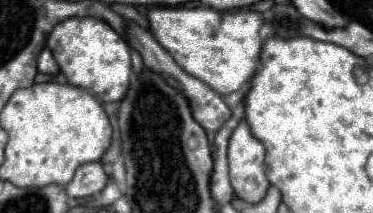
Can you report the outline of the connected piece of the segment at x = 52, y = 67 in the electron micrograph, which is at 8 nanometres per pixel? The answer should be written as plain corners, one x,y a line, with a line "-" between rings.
43,49
43,51
41,51
37,69
39,69
41,73
49,73
49,75
59,73
59,65
55,63
55,59
53,59
53,55
51,55
51,51
49,51
49,49

